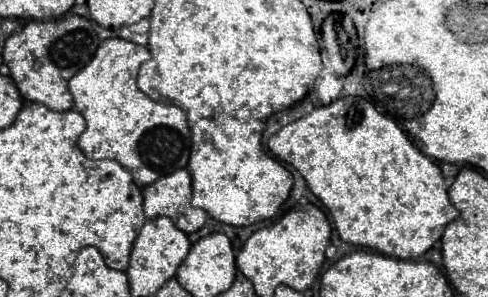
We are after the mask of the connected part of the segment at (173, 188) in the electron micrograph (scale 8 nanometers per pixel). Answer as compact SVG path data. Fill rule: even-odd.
M178 169L170 175L164 175L160 177L158 181L142 187L142 199L144 199L144 213L148 219L154 219L154 217L170 217L178 229L182 229L184 233L192 233L192 231L200 230L208 219L208 213L204 209L198 209L198 207L192 207L190 205L190 195L192 195L192 181L190 181L190 175L186 169Z

